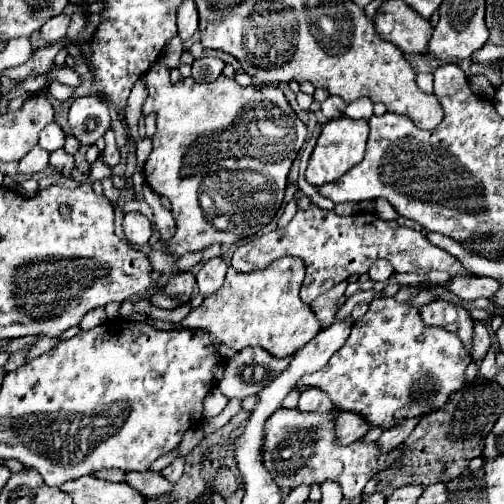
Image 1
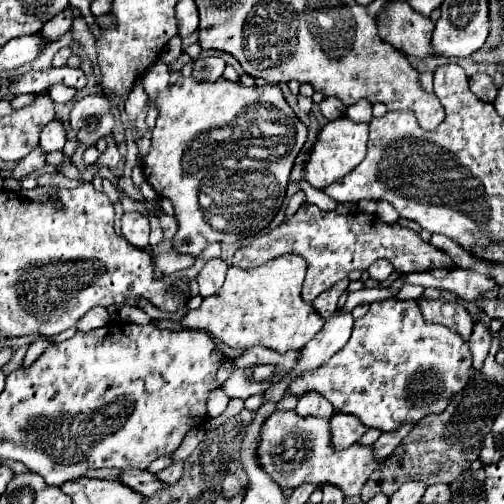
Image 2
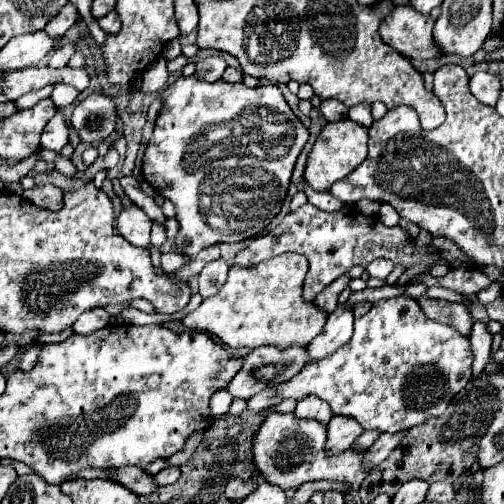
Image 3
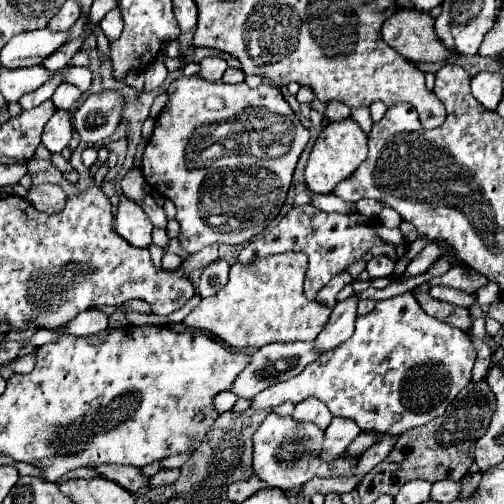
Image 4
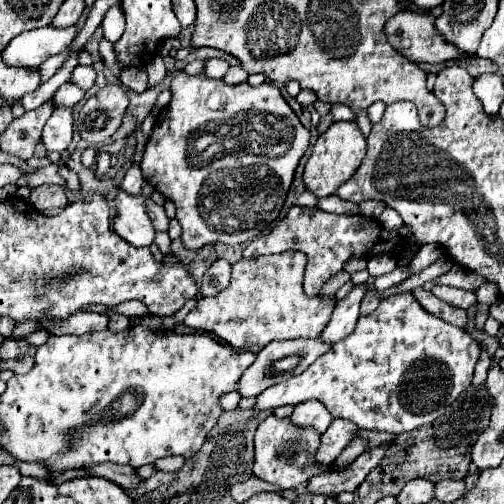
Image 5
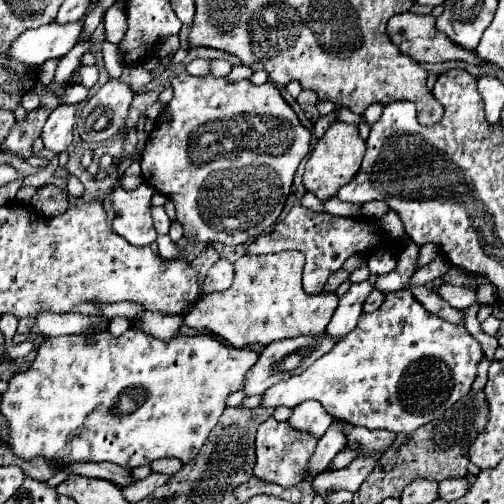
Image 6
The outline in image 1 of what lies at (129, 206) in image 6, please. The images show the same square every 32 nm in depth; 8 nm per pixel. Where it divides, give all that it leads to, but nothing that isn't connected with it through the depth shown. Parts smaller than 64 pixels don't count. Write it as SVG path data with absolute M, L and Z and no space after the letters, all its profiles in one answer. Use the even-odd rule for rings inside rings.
M140 212L124 214L122 230L124 230L126 240L134 246L146 246L148 238L150 238L150 232L152 232L150 230L150 220Z

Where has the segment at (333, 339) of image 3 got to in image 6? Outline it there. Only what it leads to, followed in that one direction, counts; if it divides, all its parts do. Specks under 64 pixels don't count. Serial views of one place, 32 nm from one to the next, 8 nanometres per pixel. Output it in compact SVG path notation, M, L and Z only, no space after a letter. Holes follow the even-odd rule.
M368 280L352 284L350 290L340 298L326 334L332 338L344 338L348 332L352 332L358 322L358 316L362 314L362 304L372 290L374 286Z

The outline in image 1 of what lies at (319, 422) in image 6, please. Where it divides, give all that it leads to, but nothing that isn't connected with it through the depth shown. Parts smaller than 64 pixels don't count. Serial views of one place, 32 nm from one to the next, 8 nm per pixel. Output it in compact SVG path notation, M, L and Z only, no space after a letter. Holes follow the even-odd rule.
M304 388L298 402L300 412L332 412L332 406L328 396L318 388Z

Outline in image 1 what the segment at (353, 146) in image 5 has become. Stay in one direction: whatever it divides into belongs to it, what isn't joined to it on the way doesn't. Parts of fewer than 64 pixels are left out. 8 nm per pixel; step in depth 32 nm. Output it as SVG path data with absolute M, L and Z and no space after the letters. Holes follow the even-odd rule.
M340 116L336 120L326 122L316 140L314 152L310 156L310 162L306 168L306 182L310 182L312 186L324 186L344 176L350 168L362 162L366 140L368 140L368 122L364 120L352 120L348 116Z

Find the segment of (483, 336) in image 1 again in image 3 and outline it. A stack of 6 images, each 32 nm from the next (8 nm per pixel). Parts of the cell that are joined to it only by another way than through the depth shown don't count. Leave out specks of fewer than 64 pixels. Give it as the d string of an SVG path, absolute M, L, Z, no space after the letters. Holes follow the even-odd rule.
M476 320L470 332L470 342L472 342L472 352L474 352L474 376L484 374L484 368L490 360L490 344L492 336L486 330L486 322Z

